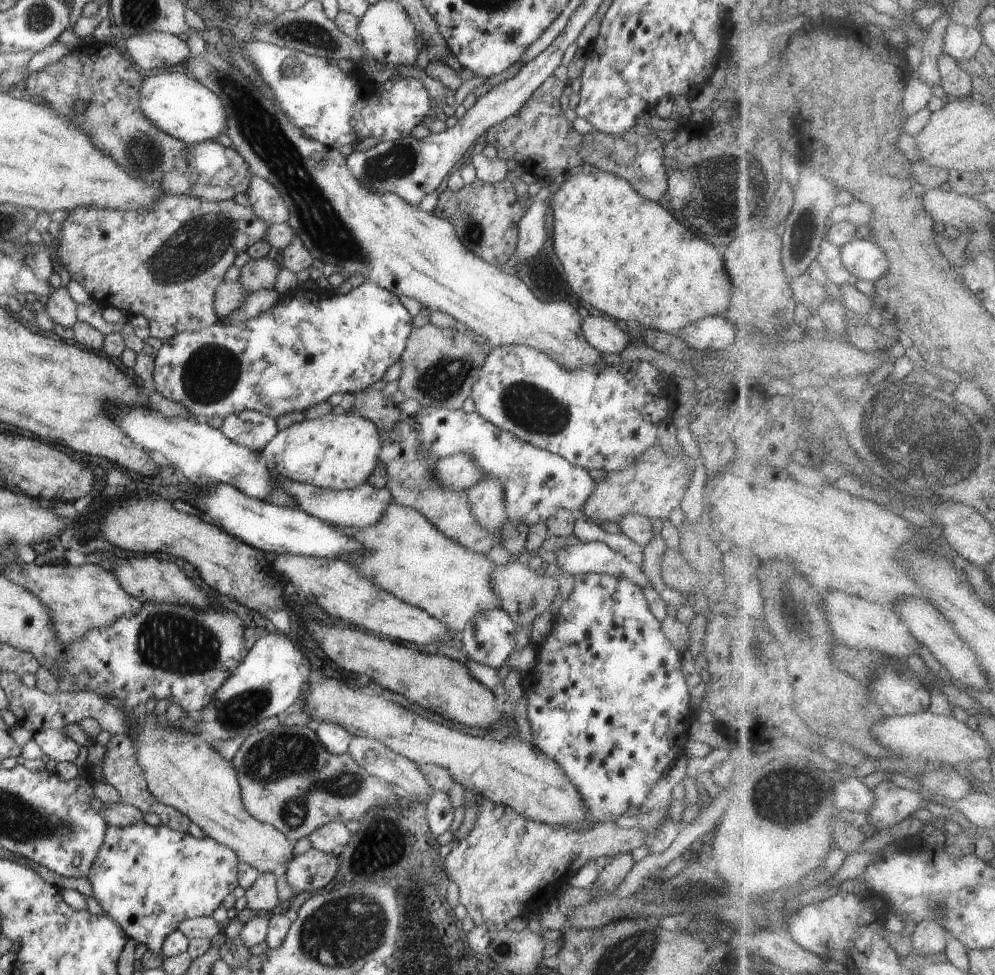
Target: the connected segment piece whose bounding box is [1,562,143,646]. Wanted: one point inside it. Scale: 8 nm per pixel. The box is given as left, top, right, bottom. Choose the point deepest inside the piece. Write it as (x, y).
(80, 598)

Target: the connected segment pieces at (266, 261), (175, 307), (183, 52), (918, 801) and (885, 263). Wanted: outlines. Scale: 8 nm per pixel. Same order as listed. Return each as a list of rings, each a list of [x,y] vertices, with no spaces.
[[[267,256],[261,259],[250,259],[240,269],[238,284],[242,284],[246,292],[258,292],[266,289],[274,289],[276,277],[280,272],[280,266]]]
[[[165,194],[164,196],[160,196],[152,204],[152,207],[144,207],[134,211],[116,209],[102,210],[98,208],[86,208],[86,206],[72,210],[68,214],[68,218],[62,223],[60,234],[54,236],[55,247],[52,250],[52,254],[56,255],[57,263],[66,268],[70,274],[70,280],[82,284],[91,298],[96,303],[99,303],[102,309],[112,306],[112,308],[121,310],[124,314],[132,318],[137,315],[144,316],[149,322],[150,336],[166,342],[166,340],[170,340],[172,336],[176,336],[176,334],[180,334],[181,332],[204,330],[204,328],[208,328],[208,326],[212,326],[212,324],[219,321],[219,317],[216,316],[214,310],[214,294],[216,294],[216,288],[224,281],[224,274],[234,264],[236,256],[240,252],[246,251],[248,247],[258,242],[258,240],[264,239],[264,234],[266,234],[268,228],[268,224],[264,220],[260,220],[252,212],[250,206],[240,205],[233,200],[216,202],[205,201],[196,196]]]
[[[161,32],[124,37],[124,44],[134,64],[147,71],[176,66],[178,63],[184,65],[190,56],[185,38]]]
[[[888,780],[881,782],[875,788],[874,792],[876,792],[876,796],[878,796],[878,802],[870,808],[868,820],[870,824],[876,826],[877,832],[891,828],[906,820],[908,817],[912,817],[912,814],[916,811],[926,809],[928,803],[936,803],[934,800],[926,798],[923,793],[901,788],[898,784]]]
[[[874,239],[855,241],[842,247],[843,261],[858,278],[878,282],[890,272],[890,256]]]

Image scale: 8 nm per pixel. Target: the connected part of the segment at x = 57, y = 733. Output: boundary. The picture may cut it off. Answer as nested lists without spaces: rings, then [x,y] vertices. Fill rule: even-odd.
[[[49,728],[33,734],[34,740],[41,746],[42,752],[56,762],[75,762],[80,750],[72,738],[66,736],[64,729]]]

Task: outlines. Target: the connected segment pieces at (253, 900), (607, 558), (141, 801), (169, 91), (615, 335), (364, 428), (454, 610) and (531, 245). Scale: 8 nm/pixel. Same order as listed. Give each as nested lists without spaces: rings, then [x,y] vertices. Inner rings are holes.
[[[260,872],[252,888],[246,890],[247,907],[256,912],[269,912],[280,904],[278,898],[278,886],[276,886],[278,875],[272,872]]]
[[[591,541],[553,548],[556,550],[556,562],[561,572],[570,575],[577,574],[610,574],[610,576],[620,576],[632,580],[636,586],[645,588],[649,594],[653,594],[651,581],[644,573],[641,566],[630,562],[622,552],[616,552],[606,543]]]
[[[112,734],[110,741],[106,746],[106,756],[102,762],[102,776],[106,783],[111,784],[120,793],[121,801],[123,803],[135,806],[140,812],[152,812],[156,816],[160,816],[161,824],[189,834],[188,826],[191,820],[188,816],[184,816],[182,812],[178,812],[175,808],[162,804],[147,787],[146,777],[142,766],[138,764],[138,756],[136,756],[136,748],[131,735]]]
[[[170,72],[145,76],[138,92],[138,100],[142,114],[154,126],[186,144],[217,141],[221,134],[227,134],[228,114],[222,100],[186,73]]]
[[[586,313],[582,317],[581,328],[588,344],[602,354],[622,354],[629,346],[629,336],[624,325],[610,318],[604,318],[599,313]]]
[[[330,411],[328,414],[324,414],[324,416],[320,416],[319,418],[314,418],[313,420],[306,419],[303,422],[292,424],[292,426],[277,432],[276,436],[273,436],[272,440],[264,445],[264,448],[261,450],[261,457],[265,461],[266,466],[268,466],[268,470],[277,476],[284,476],[284,478],[288,478],[288,480],[310,484],[318,488],[332,489],[342,492],[343,490],[354,490],[356,486],[360,486],[362,482],[368,480],[374,471],[374,468],[378,462],[380,462],[380,460],[378,460],[378,455],[380,454],[381,444],[382,440],[380,440],[378,428],[376,428],[376,425],[372,421],[369,421],[364,417],[356,416],[353,413],[338,415],[332,414],[332,411]]]
[[[392,502],[384,518],[374,526],[336,525],[336,528],[368,548],[366,554],[356,552],[340,556],[340,559],[352,564],[366,580],[384,588],[398,600],[417,606],[440,620],[454,634],[460,635],[470,618],[478,616],[482,610],[501,608],[492,590],[492,574],[497,565],[484,554],[472,552],[442,534],[414,509]]]
[[[535,197],[532,206],[526,208],[526,214],[519,220],[519,238],[515,251],[518,260],[536,256],[546,242],[546,212],[550,204],[543,202],[543,197]]]

